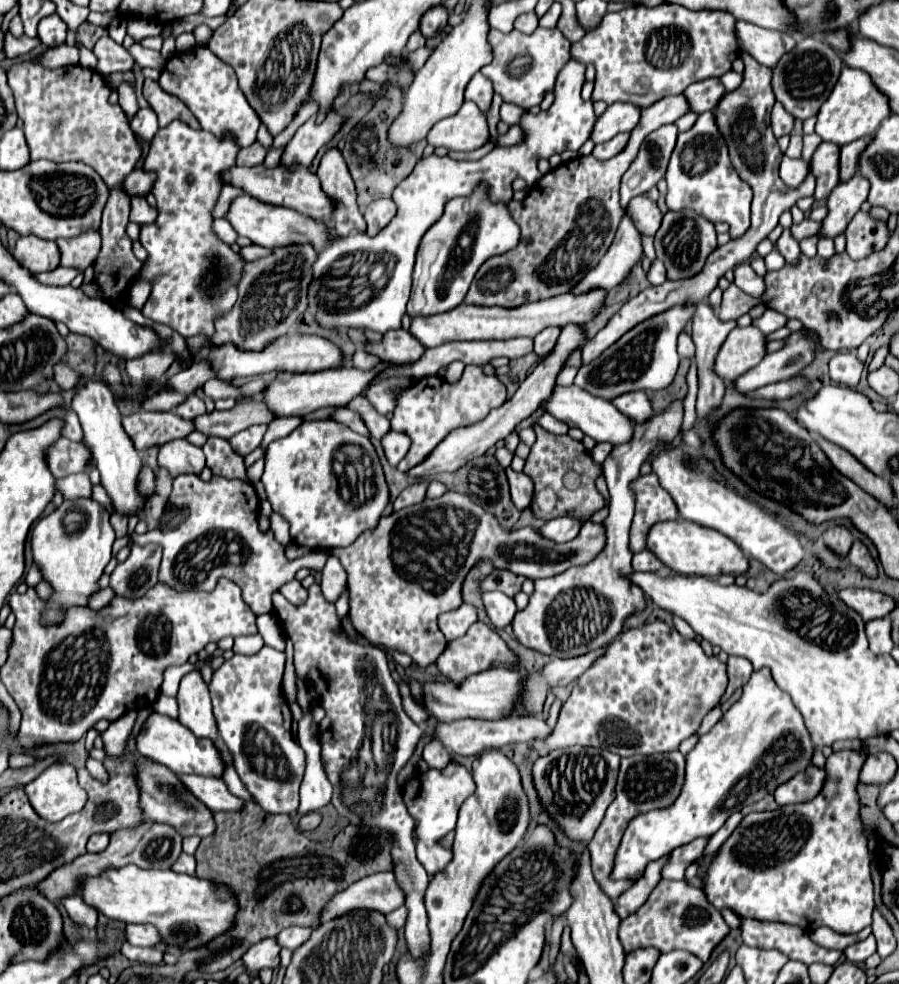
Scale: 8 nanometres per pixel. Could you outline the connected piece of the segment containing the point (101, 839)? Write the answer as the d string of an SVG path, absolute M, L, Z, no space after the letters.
M93 834L87 842L87 852L101 852L109 844L109 834Z

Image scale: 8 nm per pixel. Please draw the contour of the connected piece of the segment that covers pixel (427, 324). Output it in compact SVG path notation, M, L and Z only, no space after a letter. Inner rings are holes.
M593 290L593 294L581 294L581 298L573 298L573 294L561 294L547 300L537 300L523 304L519 308L499 308L499 306L469 306L459 304L457 308L445 312L445 314L433 314L433 316L415 316L409 326L409 334L419 340L425 348L435 348L445 342L453 340L507 340L517 336L535 336L547 326L559 326L565 324L585 324L589 322L589 310L597 310L601 306L601 298L605 298L607 292Z

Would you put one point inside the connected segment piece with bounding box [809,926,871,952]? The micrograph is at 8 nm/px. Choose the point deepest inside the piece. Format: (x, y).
(823, 937)

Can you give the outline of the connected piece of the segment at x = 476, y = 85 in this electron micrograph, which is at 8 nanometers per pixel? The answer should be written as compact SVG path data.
M477 72L465 90L465 100L473 100L483 112L487 112L491 106L491 98L493 98L493 86L491 86L489 78L485 78L481 72Z

